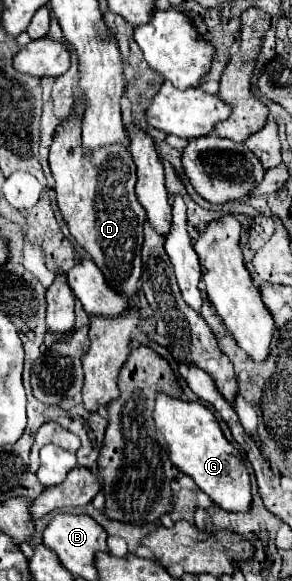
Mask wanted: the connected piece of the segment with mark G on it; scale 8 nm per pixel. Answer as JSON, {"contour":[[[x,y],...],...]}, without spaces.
{"contour":[[[157,393],[153,421],[157,427],[157,441],[169,453],[173,465],[189,475],[195,485],[207,493],[213,503],[225,511],[247,511],[251,505],[251,483],[247,461],[223,435],[213,411],[201,403],[181,401],[167,393]]]}

